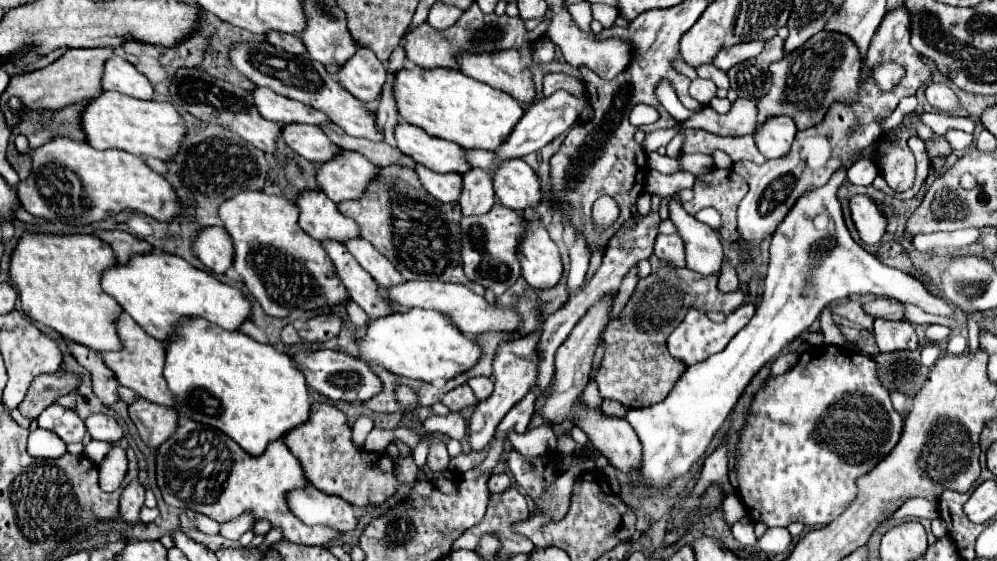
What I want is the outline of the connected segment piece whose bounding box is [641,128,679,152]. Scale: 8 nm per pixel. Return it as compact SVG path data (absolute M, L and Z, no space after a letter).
M679 128L659 129L655 132L649 132L649 134L645 134L645 140L643 140L641 146L643 146L645 152L656 151L661 146L667 146L678 132Z

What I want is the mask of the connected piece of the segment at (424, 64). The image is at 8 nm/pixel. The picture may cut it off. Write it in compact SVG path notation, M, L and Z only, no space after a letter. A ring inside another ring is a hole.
M473 2L463 16L459 18L457 24L453 24L449 30L433 30L429 24L419 26L413 34L405 34L409 38L409 46L405 46L407 50L407 58L417 64L419 68L453 68L457 70L457 56L463 52L469 54L483 54L483 52L501 52L501 50L525 50L529 48L535 40L539 40L541 34L545 34L547 30L547 22L543 22L539 28L535 30L527 30L525 22L521 18L509 18L507 14L497 16L497 14L483 14L481 8L477 6L477 2Z

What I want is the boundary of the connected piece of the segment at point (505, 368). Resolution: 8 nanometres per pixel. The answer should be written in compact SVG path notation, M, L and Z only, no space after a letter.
M541 324L537 328L535 334L525 336L521 340L513 340L513 342L503 342L495 354L493 360L493 378L495 378L495 392L491 394L491 398L479 402L479 406L475 408L471 420L469 420L469 446L475 452L481 452L493 438L495 428L499 426L499 422L503 420L503 416L535 386L535 378L537 378L537 354L535 354L535 344L537 344L537 336L541 332Z

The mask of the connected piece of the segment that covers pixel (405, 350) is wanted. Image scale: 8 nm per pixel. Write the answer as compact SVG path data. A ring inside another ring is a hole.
M411 308L409 312L397 312L369 322L367 334L357 340L357 346L361 350L359 356L367 362L377 362L397 376L423 382L433 382L437 378L451 380L471 370L481 358L481 346L473 338L467 338L447 314L423 308Z

